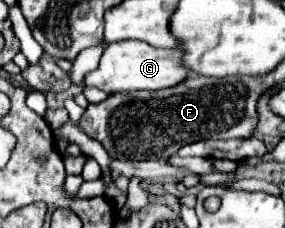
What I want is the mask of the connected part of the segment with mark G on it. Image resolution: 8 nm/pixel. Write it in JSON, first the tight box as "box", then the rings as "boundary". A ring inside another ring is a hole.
{"box":[85,40,189,94],"boundary":[[[123,40],[109,44],[101,56],[99,68],[85,76],[85,86],[97,86],[107,94],[117,90],[161,90],[181,84],[189,76],[189,70],[183,68],[183,52],[177,48],[153,48],[141,40]]]}

